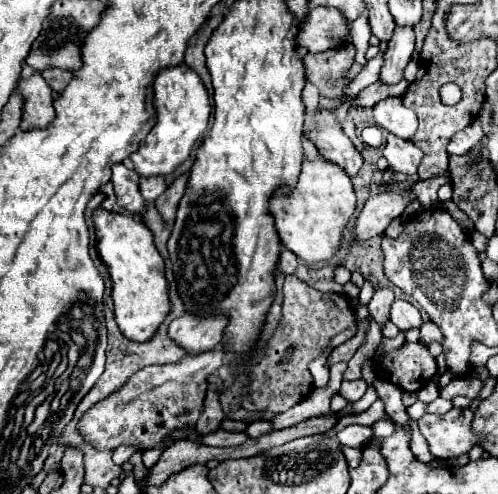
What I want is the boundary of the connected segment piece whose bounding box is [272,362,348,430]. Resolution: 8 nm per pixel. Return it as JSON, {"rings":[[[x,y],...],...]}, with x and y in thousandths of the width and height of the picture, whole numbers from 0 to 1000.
{"rings":[[[679,733],[663,741],[663,769],[651,785],[631,785],[622,802],[614,802],[606,814],[586,822],[582,830],[554,838],[546,846],[546,866],[566,870],[586,858],[598,858],[614,846],[655,838],[663,830],[663,806],[679,796],[685,775],[689,773],[689,755],[695,749],[697,733]]]}

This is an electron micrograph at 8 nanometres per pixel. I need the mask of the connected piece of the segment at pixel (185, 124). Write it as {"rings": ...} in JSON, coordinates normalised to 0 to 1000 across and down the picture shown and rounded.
{"rings":[[[373,130],[329,138],[309,162],[309,215],[317,227],[313,255],[297,267],[293,283],[265,312],[265,328],[281,356],[321,356],[321,360],[281,360],[281,389],[293,409],[309,409],[329,385],[333,368],[325,356],[345,352],[386,308],[398,279],[410,275],[422,243],[422,198],[406,158]]]}

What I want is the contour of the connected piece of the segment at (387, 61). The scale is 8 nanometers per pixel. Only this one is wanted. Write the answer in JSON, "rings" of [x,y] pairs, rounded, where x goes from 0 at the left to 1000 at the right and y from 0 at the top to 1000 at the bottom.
{"rings":[[[795,53],[791,73],[779,85],[779,101],[771,109],[771,130],[763,146],[763,162],[771,170],[795,170],[807,162],[807,142],[823,126],[831,109],[831,61],[827,53]]]}

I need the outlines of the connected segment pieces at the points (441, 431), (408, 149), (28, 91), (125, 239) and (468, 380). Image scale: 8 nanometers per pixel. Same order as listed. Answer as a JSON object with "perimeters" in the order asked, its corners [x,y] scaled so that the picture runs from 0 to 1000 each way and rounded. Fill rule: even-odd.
{"perimeters":[[[[908,826],[888,842],[851,838],[839,850],[839,866],[855,887],[871,927],[904,931],[924,919],[940,919],[944,907],[956,903],[944,826]]],[[[779,271],[779,291],[775,291],[767,316],[779,324],[779,332],[791,348],[831,356],[831,352],[839,352],[847,304],[839,304],[823,283]]],[[[68,146],[60,158],[40,158],[32,182],[48,198],[48,231],[40,247],[44,263],[92,255],[108,239],[104,182],[80,154],[80,146]]],[[[205,421],[189,433],[189,457],[201,522],[225,559],[225,607],[241,672],[257,688],[297,692],[345,628],[337,571],[329,559],[329,526],[309,498],[305,470],[261,433],[225,433]]],[[[932,761],[932,765],[920,765],[920,769],[908,769],[888,794],[884,802],[908,810],[912,802],[940,802],[940,806],[960,806],[968,789],[968,769],[956,765],[956,761]]]]}

